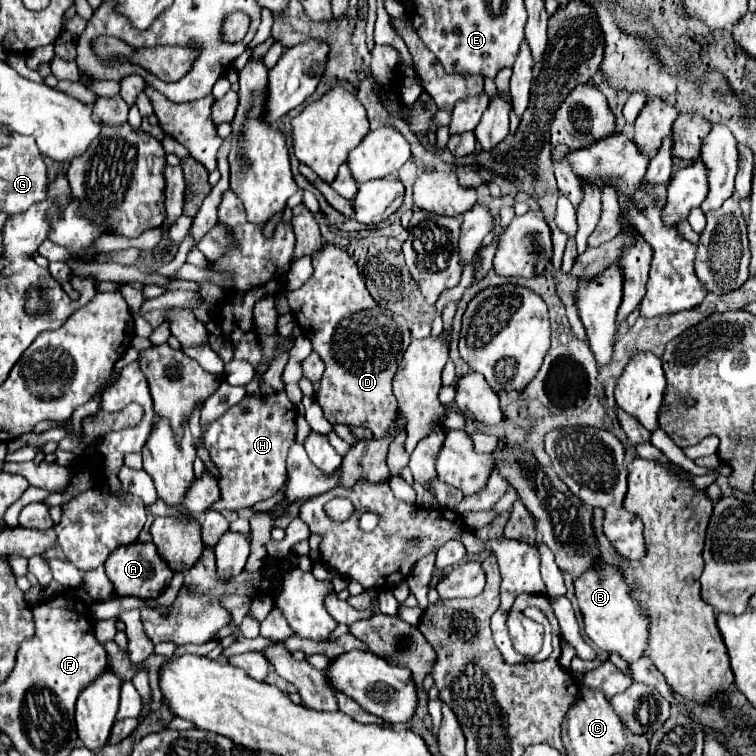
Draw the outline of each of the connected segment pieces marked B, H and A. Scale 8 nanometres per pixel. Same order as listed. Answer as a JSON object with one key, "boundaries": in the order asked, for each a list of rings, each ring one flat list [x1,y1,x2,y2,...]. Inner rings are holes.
{"boundaries":[[[608,563,590,569,574,581,576,599,584,617,584,629,590,641,604,653,618,653,626,663,634,663,642,657,648,633,648,621,644,611,630,599,630,585,622,573]],[[276,393,272,397,258,399,244,397,206,429,204,441,220,471,218,487,222,493,220,501,212,505,212,510,238,511,270,499,280,491,286,481,286,455,296,437,294,419,296,407,290,403,286,393]],[[132,543,130,547,118,547,118,551,114,551,114,555,110,555,110,559,106,559,104,563,106,575,114,585,114,591,118,597,140,597,140,599,154,599,158,597,168,583,172,581,174,573,170,571,170,567,160,559,154,543]]]}

